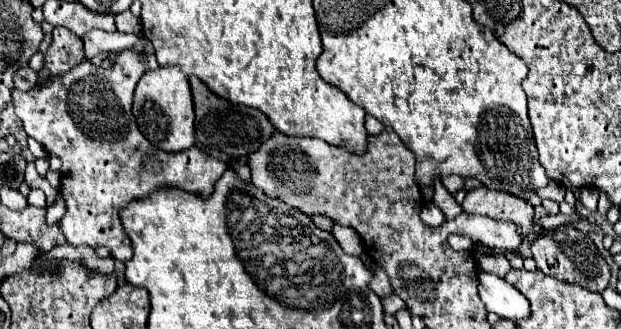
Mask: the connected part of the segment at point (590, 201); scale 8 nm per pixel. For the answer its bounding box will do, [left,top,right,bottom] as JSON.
[582,187,599,212]

